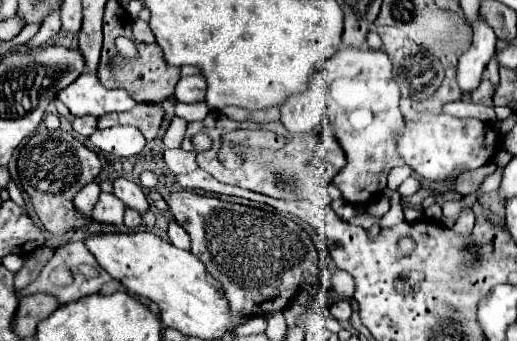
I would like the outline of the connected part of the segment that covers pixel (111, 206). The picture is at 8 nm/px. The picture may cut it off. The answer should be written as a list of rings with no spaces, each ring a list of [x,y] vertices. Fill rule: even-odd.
[[[102,193],[98,203],[90,213],[92,221],[104,225],[122,225],[124,217],[124,203],[114,193]]]

